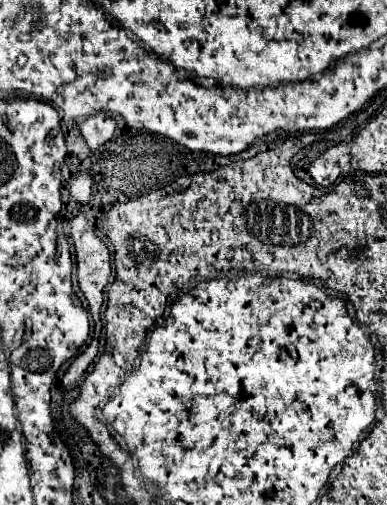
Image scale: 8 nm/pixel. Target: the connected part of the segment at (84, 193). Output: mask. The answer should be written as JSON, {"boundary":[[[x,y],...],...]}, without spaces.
{"boundary":[[[90,173],[74,175],[72,181],[68,181],[68,191],[76,203],[86,205],[92,197],[92,175]]]}

